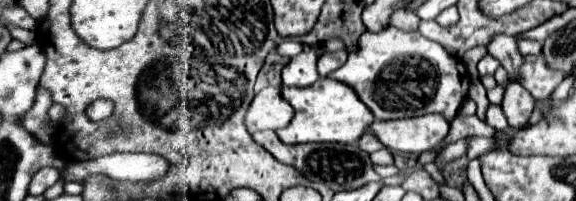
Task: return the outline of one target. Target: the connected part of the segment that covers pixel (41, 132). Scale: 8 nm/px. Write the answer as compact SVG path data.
M37 88L37 98L31 106L31 112L23 114L23 118L19 120L19 124L31 132L35 138L39 138L43 144L51 144L53 142L53 128L45 126L47 120L47 110L51 106L51 98L49 92L43 88Z

